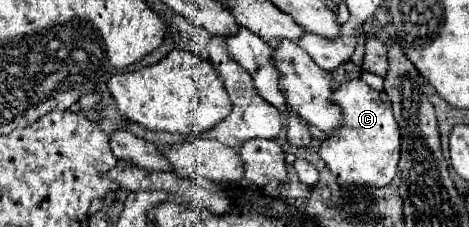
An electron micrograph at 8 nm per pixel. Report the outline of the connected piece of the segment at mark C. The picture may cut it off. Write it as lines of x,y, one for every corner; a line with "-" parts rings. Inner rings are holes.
348,80
338,86
336,100
344,110
346,124
326,138
320,146
320,158
328,164
330,172
340,182
386,186
394,180
400,160
400,130
392,114
392,102
386,92
372,90
366,82
-
382,98
382,100
380,100

